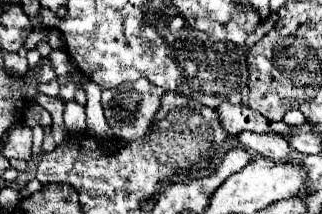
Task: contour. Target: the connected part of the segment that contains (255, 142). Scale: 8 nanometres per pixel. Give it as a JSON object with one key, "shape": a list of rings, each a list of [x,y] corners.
{"shape":[[[242,131],[236,135],[236,139],[250,151],[254,151],[266,159],[272,159],[272,161],[288,161],[290,157],[294,157],[294,149],[276,131],[266,131],[266,133]]]}

